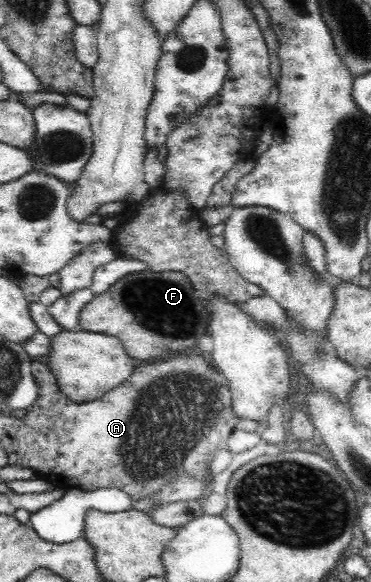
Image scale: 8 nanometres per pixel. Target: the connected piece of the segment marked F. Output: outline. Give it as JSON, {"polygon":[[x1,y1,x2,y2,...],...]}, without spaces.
{"polygon":[[149,269,129,273,121,277,109,291,94,297,86,305,86,311,81,311,81,329,88,329,91,333,107,333,119,337,125,346,125,351,135,360,142,363,156,361,183,353,183,347,191,347,197,337,208,334,211,314,203,305,203,299,195,295,192,281,181,272,152,272]]}

